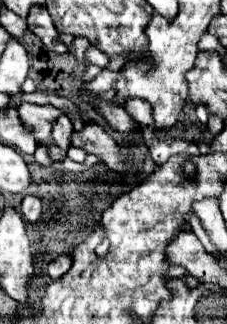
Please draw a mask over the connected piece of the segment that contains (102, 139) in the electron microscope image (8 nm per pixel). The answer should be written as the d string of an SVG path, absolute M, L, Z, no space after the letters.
M86 123L82 131L72 133L72 145L84 149L88 155L96 155L102 163L106 163L114 171L126 171L128 161L118 155L118 145L110 137L106 129L98 123Z

